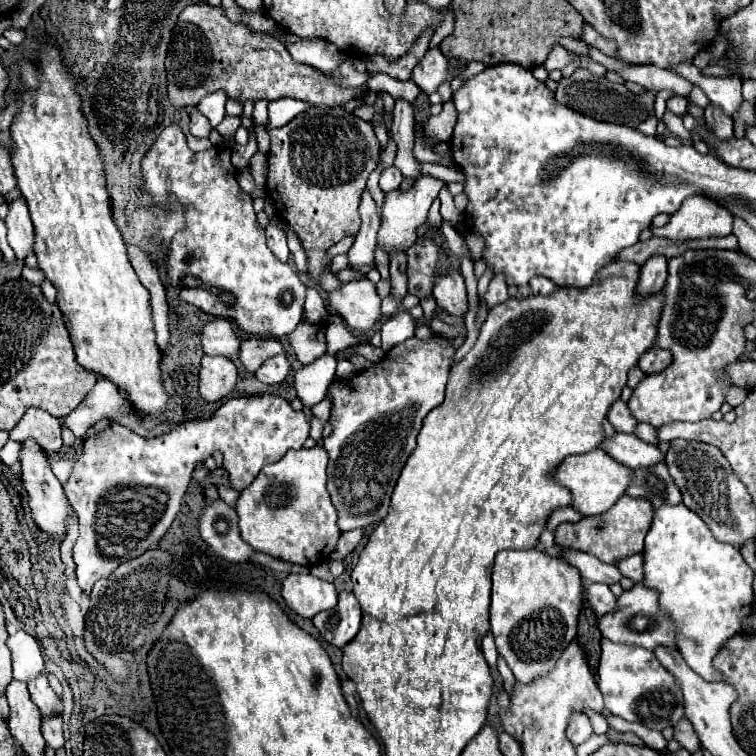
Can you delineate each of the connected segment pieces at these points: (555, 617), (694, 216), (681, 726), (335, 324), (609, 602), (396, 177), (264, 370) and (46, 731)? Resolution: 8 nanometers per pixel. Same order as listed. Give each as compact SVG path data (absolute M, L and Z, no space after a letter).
M502 550L492 570L490 624L498 654L522 684L546 676L564 648L576 638L576 620L582 608L580 572L562 558L532 550Z
M690 196L684 200L680 210L670 216L666 226L652 226L652 234L674 242L728 236L732 232L732 220L734 216L724 206L716 204L716 200L708 200L708 196Z
M682 718L676 726L674 726L674 738L680 742L682 748L686 748L690 754L694 754L700 748L700 740L690 724L688 718Z
M332 316L330 318L328 328L326 328L326 340L328 340L328 350L344 350L348 346L368 343L360 338L354 338L348 332L346 324L340 322L340 316Z
M590 584L588 602L592 604L596 616L604 616L604 614L616 610L616 596L610 592L610 588L606 584Z
M396 166L386 168L382 172L382 176L380 176L380 188L382 188L382 192L386 194L386 192L392 192L392 190L398 190L400 184L402 184L402 178L404 176L400 176L400 170Z
M274 356L256 370L256 378L264 384L280 384L288 376L288 370L290 362L286 360L286 356Z
M56 716L56 720L44 720L42 724L42 736L46 744L52 750L58 750L64 746L64 736L62 736L62 718Z

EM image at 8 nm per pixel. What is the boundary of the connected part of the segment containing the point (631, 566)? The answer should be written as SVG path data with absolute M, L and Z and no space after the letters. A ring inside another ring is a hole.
M634 554L634 556L630 556L630 558L620 560L620 562L618 562L618 568L620 568L620 572L622 572L626 578L630 578L630 580L634 580L634 582L644 580L644 556L642 556L642 554Z

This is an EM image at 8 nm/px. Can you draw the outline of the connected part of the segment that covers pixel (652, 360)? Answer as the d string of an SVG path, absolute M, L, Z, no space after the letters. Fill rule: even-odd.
M654 346L640 357L638 366L645 374L652 374L664 370L671 363L670 351Z

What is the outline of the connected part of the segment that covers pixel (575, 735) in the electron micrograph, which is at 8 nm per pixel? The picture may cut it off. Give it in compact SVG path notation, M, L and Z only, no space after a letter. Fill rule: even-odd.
M572 714L570 724L566 728L566 736L574 746L586 742L592 736L592 726L590 726L588 716L586 714Z

